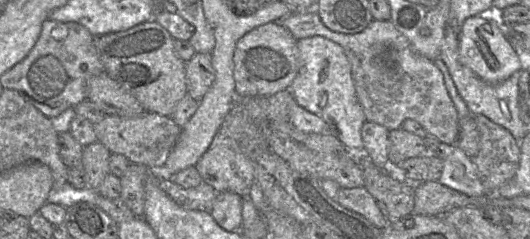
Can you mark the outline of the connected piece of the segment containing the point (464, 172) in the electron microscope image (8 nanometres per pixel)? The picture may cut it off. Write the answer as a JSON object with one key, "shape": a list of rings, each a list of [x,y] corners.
{"shape":[[[455,144],[453,152],[443,161],[439,182],[469,197],[486,195],[471,158]]]}

